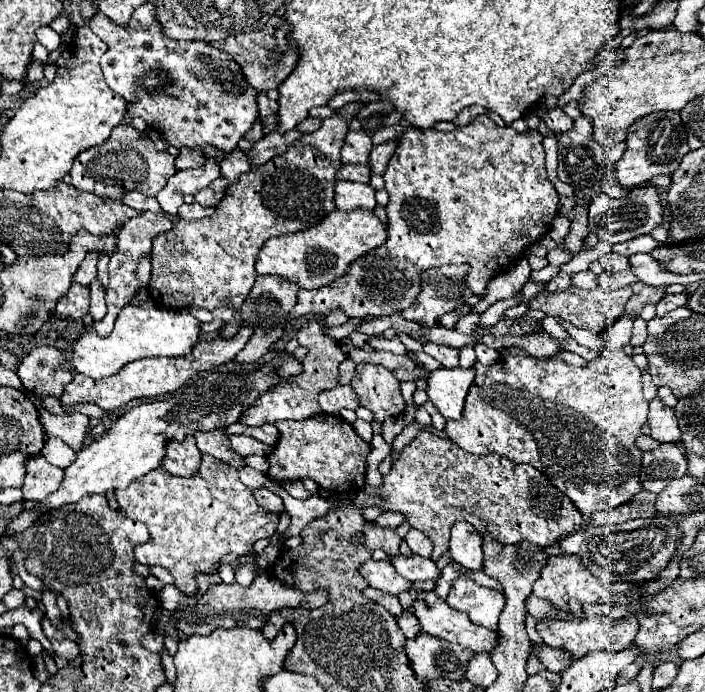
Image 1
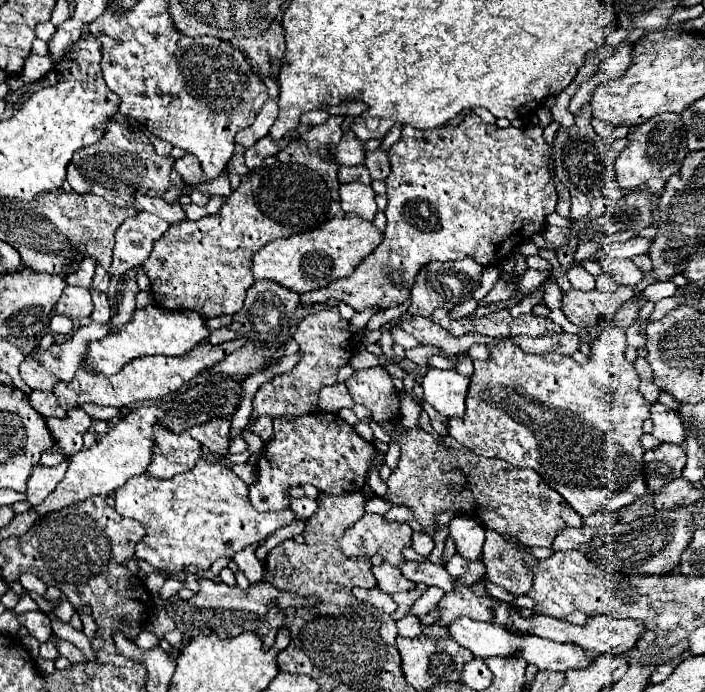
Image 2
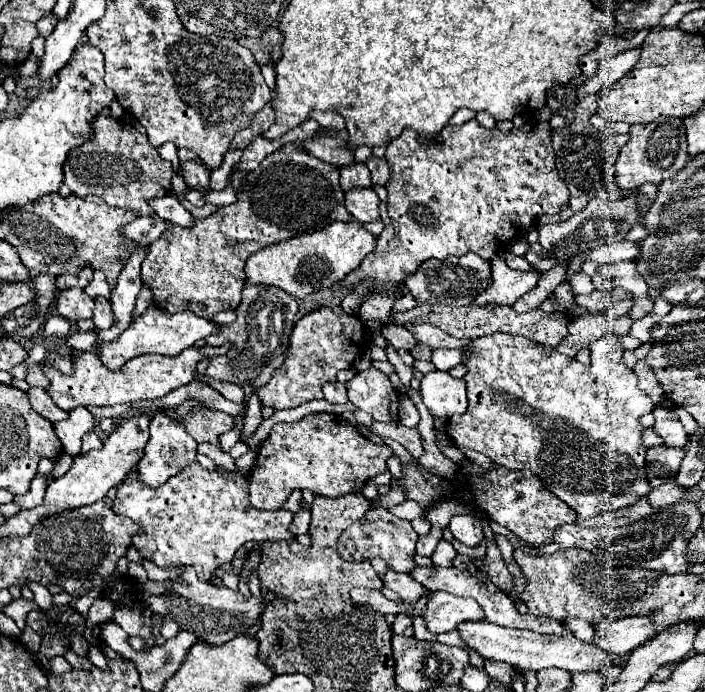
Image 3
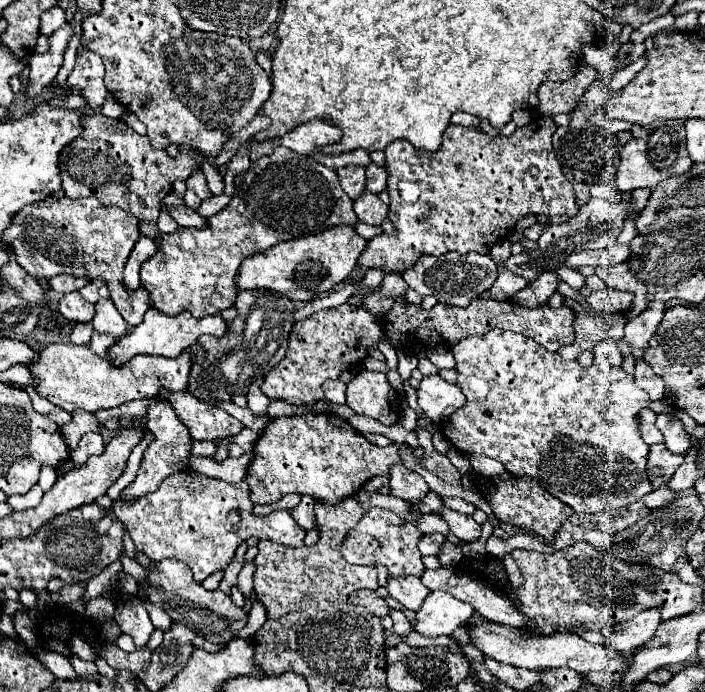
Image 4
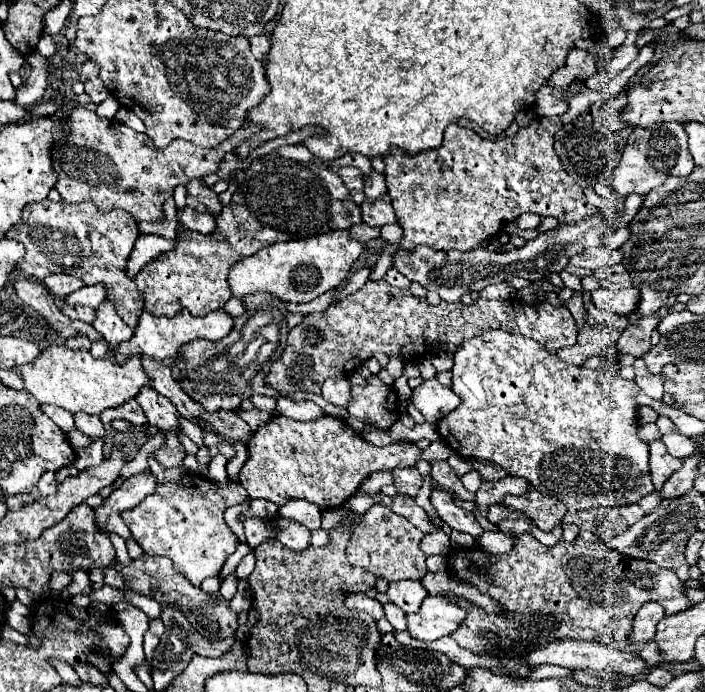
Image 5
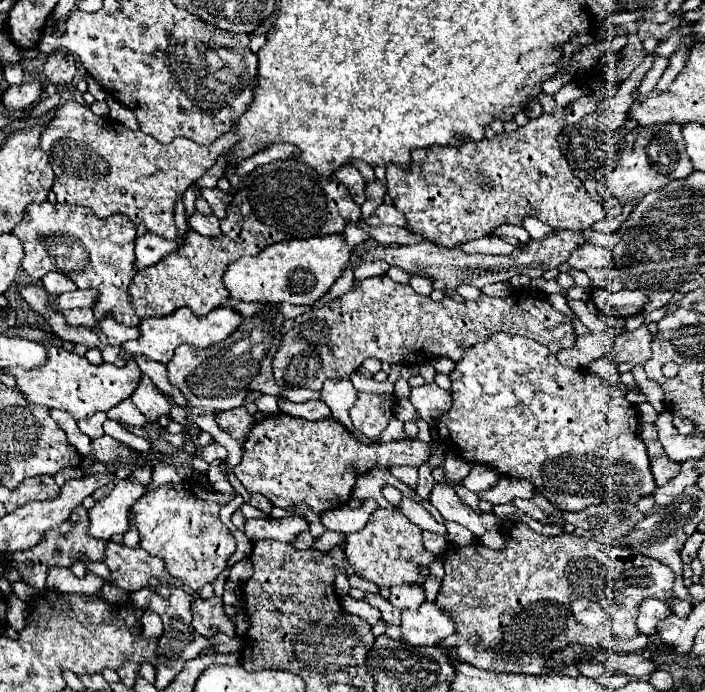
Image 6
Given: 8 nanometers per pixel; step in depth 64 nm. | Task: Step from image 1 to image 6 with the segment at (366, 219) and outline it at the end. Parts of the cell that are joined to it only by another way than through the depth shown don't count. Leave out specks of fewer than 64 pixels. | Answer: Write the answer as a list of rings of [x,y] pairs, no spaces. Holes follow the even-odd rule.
[[[342,234],[276,242],[254,258],[240,258],[230,264],[222,280],[230,296],[242,302],[288,302],[296,306],[310,306],[332,288],[346,268],[350,252],[354,252],[354,248],[344,244]]]

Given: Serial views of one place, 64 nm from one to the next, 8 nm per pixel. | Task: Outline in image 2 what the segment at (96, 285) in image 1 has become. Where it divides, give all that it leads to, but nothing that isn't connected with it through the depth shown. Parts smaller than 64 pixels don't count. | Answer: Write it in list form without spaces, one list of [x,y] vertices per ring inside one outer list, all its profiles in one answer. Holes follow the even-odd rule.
[[[92,290],[92,302],[94,302],[94,312],[92,312],[92,320],[96,324],[108,324],[108,320],[112,318],[110,316],[110,304],[108,304],[108,298],[96,290]]]

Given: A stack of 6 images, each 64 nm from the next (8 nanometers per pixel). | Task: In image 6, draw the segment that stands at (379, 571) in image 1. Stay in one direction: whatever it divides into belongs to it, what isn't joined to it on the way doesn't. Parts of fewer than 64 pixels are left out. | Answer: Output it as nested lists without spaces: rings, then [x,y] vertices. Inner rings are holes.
[[[402,584],[402,586],[396,586],[396,588],[390,588],[390,604],[404,610],[416,610],[424,604],[424,590],[422,588],[416,588],[416,586],[408,586],[408,584]]]

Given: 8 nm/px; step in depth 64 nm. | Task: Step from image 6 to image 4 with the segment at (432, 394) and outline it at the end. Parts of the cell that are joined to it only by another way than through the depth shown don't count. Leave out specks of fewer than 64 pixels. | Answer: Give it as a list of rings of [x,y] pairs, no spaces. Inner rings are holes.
[[[428,376],[420,382],[418,404],[432,424],[444,422],[452,412],[464,406],[464,394],[456,384],[448,384],[440,376]]]

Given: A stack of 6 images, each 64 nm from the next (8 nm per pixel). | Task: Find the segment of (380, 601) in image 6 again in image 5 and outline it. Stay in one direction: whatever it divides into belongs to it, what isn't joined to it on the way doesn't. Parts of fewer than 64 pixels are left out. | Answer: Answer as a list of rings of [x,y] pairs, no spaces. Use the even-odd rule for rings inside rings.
[[[384,604],[384,616],[396,630],[404,630],[404,612],[396,604]]]

